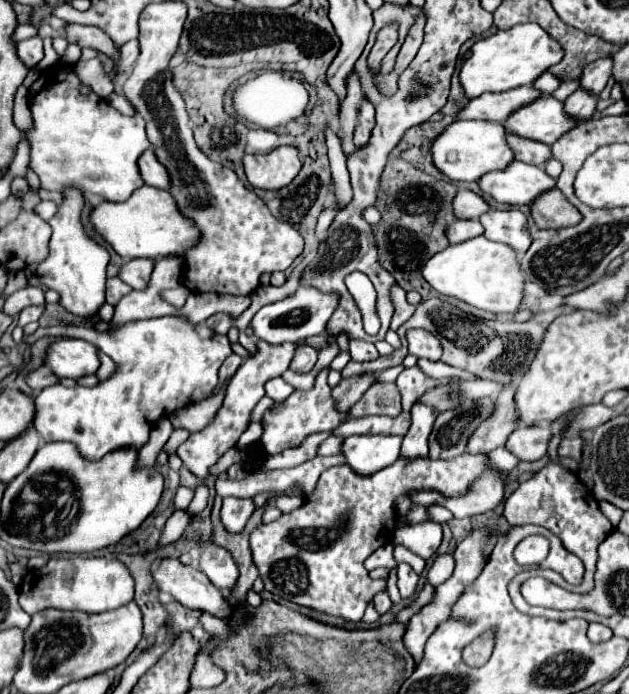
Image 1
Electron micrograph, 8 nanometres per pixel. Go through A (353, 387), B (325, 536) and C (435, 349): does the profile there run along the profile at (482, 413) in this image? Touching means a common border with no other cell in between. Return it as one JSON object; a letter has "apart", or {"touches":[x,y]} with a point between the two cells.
{"A":"apart","B":{"touches":[446,459]},"C":"apart"}

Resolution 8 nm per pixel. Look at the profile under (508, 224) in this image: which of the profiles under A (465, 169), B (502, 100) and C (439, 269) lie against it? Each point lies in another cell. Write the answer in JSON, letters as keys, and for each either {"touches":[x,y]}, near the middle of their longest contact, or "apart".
{"A":"apart","B":"apart","C":{"touches":[503,243]}}

